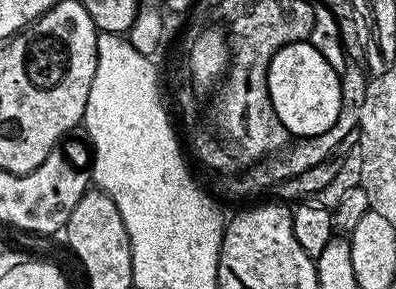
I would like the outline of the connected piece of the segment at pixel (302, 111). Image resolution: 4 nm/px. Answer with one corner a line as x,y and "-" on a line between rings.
305,40
276,50
266,71
266,89
276,118
289,130
291,137
316,136
330,131
344,103
343,77
324,59
324,54

